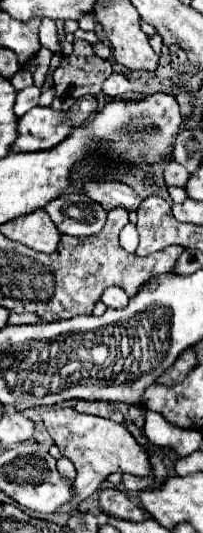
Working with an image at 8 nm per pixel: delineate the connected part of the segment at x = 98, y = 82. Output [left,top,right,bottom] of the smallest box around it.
[54,39,112,109]

